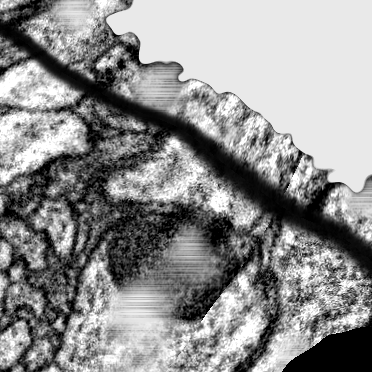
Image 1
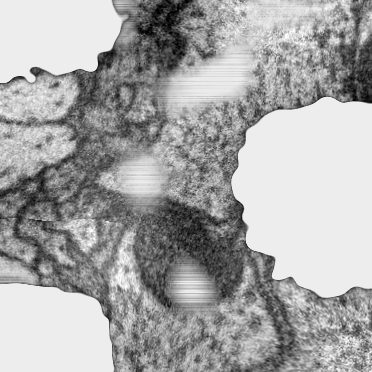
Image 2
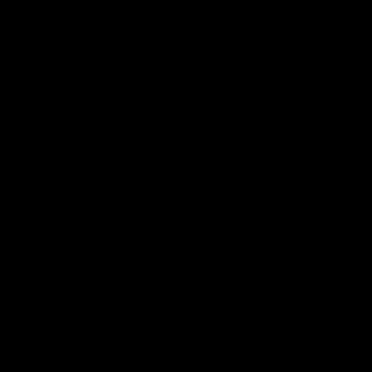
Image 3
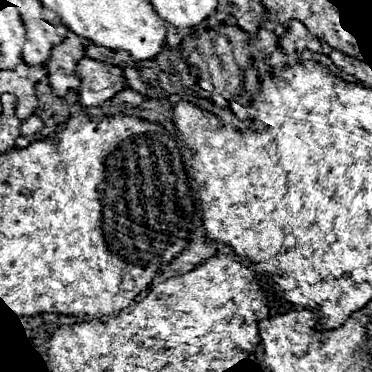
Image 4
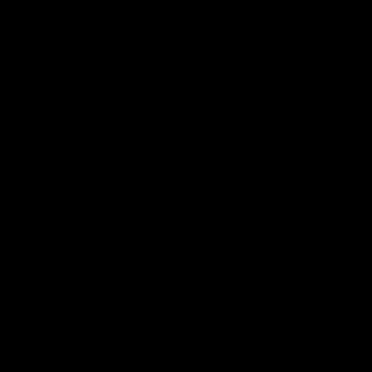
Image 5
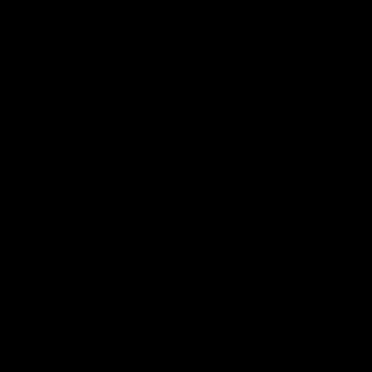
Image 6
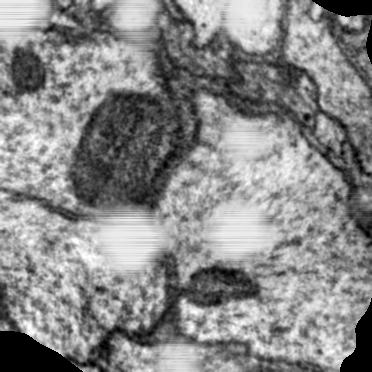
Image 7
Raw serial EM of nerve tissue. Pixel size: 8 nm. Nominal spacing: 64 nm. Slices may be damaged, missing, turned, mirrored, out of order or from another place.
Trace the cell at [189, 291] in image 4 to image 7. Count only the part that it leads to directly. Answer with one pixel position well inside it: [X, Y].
[60, 277]

